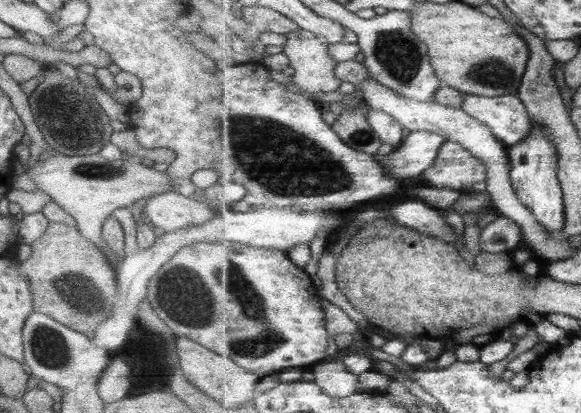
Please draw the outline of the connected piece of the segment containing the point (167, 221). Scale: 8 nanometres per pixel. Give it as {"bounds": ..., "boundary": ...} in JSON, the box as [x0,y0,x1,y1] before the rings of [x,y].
{"bounds":[144,190,216,231],"boundary":[[[170,190],[147,198],[144,213],[149,225],[160,227],[164,231],[176,231],[176,229],[200,225],[212,219],[216,210],[212,208],[210,211],[208,207],[210,206],[186,199]]]}

